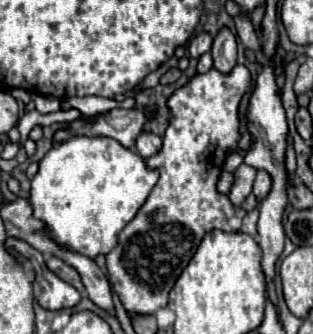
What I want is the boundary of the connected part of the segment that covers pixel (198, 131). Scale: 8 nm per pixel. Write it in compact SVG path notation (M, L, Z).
M236 65L228 75L210 69L204 75L194 75L168 99L172 119L164 145L146 161L150 169L158 169L160 179L136 217L118 235L118 245L106 255L108 279L128 315L154 315L166 307L168 293L194 257L202 237L212 229L230 231L228 219L234 215L234 207L226 195L216 191L216 181L222 159L228 151L236 151L238 105L248 85L250 73L244 65Z

